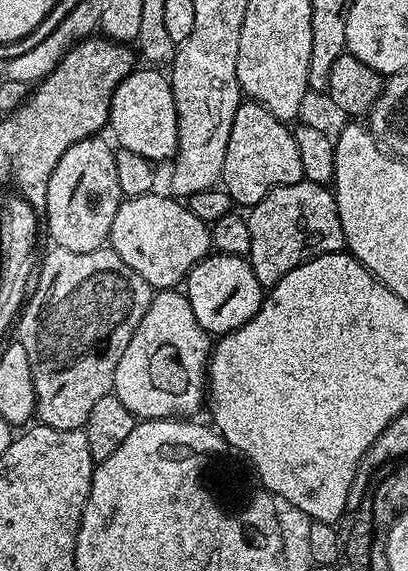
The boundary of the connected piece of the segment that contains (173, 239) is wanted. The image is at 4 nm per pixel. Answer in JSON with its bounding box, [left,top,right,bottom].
[108,196,210,290]

